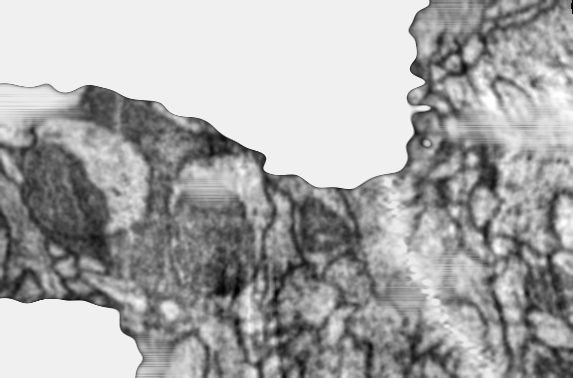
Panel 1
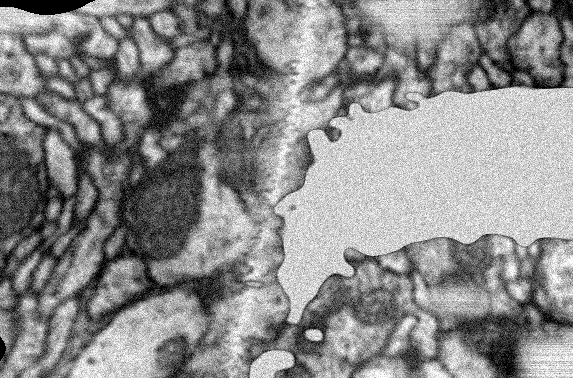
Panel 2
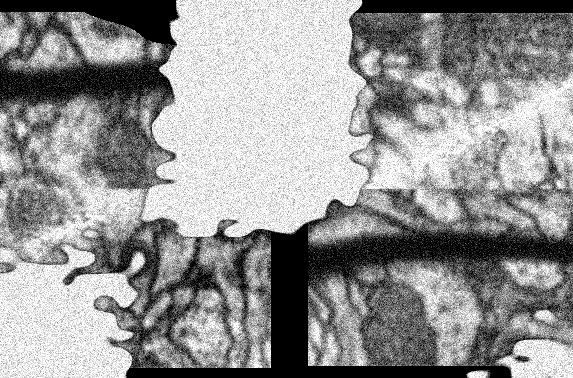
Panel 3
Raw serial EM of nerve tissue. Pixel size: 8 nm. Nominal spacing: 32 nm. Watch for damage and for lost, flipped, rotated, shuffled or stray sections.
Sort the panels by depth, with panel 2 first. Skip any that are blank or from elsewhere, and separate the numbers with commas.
2, 3, 1

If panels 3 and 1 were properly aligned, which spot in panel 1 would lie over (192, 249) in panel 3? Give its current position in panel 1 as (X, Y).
(445, 271)

